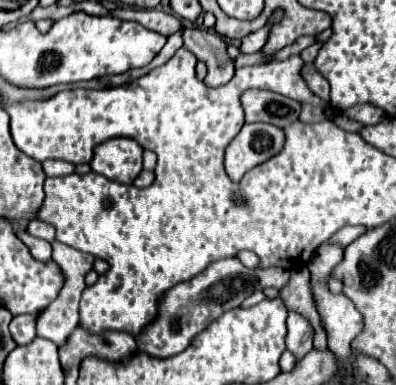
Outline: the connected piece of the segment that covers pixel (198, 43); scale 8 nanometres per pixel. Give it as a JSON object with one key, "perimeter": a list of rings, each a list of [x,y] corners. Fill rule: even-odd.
{"perimeter":[[[197,27],[183,29],[183,45],[199,61],[207,63],[207,77],[203,79],[205,85],[219,87],[231,81],[235,67],[225,51],[225,41],[217,33]]]}

